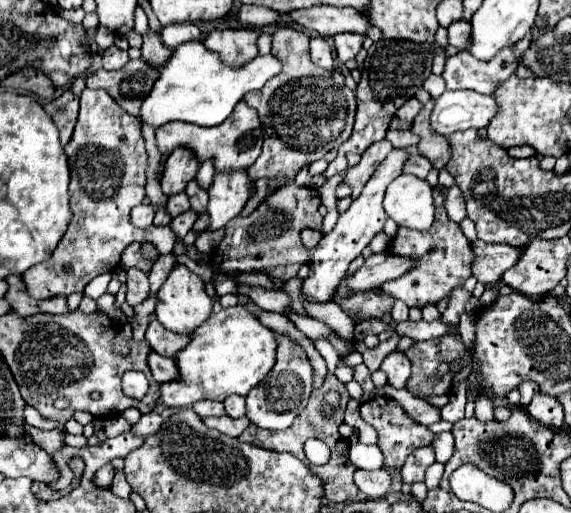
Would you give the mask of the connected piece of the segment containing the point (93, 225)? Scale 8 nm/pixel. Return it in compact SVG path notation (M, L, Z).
M83 89L79 121L71 141L65 145L65 153L71 171L69 203L73 217L53 255L21 275L33 299L83 293L93 277L117 269L123 249L133 241L151 241L163 255L171 253L177 241L169 227L151 225L137 229L129 221L131 209L145 199L149 157L141 135L141 121L123 111L107 91Z

